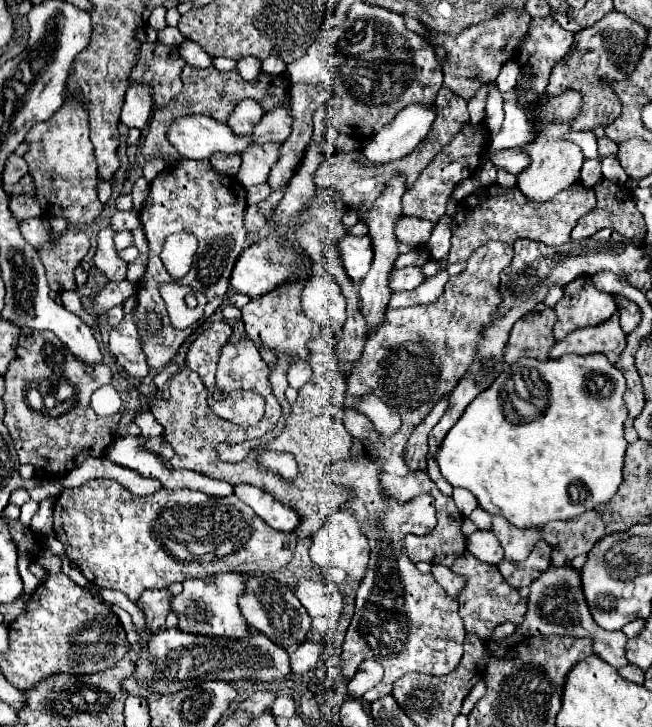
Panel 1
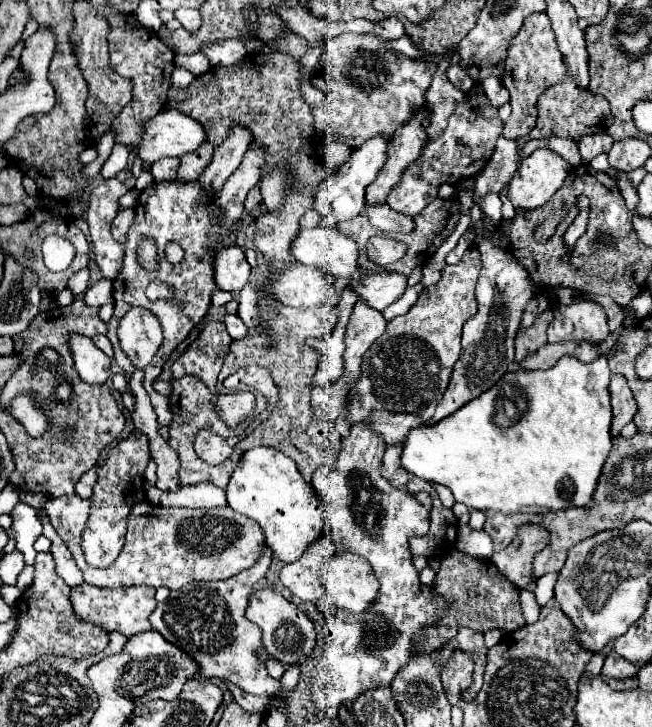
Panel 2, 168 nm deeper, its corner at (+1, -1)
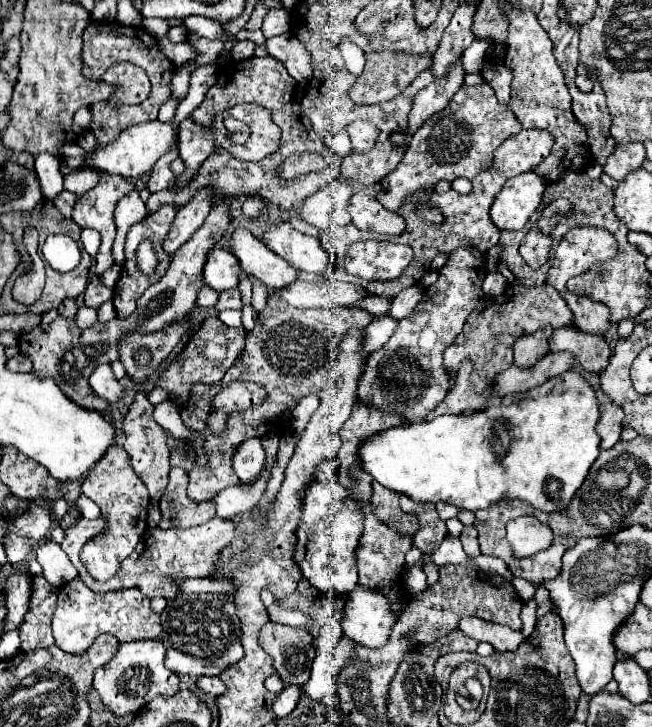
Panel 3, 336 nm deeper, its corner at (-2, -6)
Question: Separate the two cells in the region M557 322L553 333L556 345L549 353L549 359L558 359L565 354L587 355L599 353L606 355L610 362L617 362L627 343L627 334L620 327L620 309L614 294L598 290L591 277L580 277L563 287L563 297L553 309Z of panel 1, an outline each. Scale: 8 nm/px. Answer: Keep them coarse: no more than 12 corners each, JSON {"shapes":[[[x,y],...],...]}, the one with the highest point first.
{"shapes":[[[591,277],[563,287],[554,336],[601,324],[616,309],[614,294]],[[620,309],[596,326],[567,334],[549,359],[606,355],[617,362],[627,343]]]}

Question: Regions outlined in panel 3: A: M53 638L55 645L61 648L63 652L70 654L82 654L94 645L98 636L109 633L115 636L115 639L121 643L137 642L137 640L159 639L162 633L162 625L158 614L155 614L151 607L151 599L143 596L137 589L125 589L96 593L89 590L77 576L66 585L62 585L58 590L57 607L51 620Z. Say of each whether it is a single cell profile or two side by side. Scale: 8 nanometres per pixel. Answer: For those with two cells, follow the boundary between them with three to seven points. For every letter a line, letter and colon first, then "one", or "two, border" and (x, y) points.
A: one

